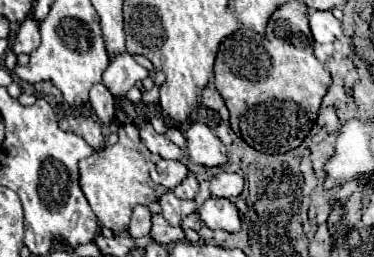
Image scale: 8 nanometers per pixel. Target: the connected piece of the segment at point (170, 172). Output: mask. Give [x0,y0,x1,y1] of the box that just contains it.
[156,159,188,189]

